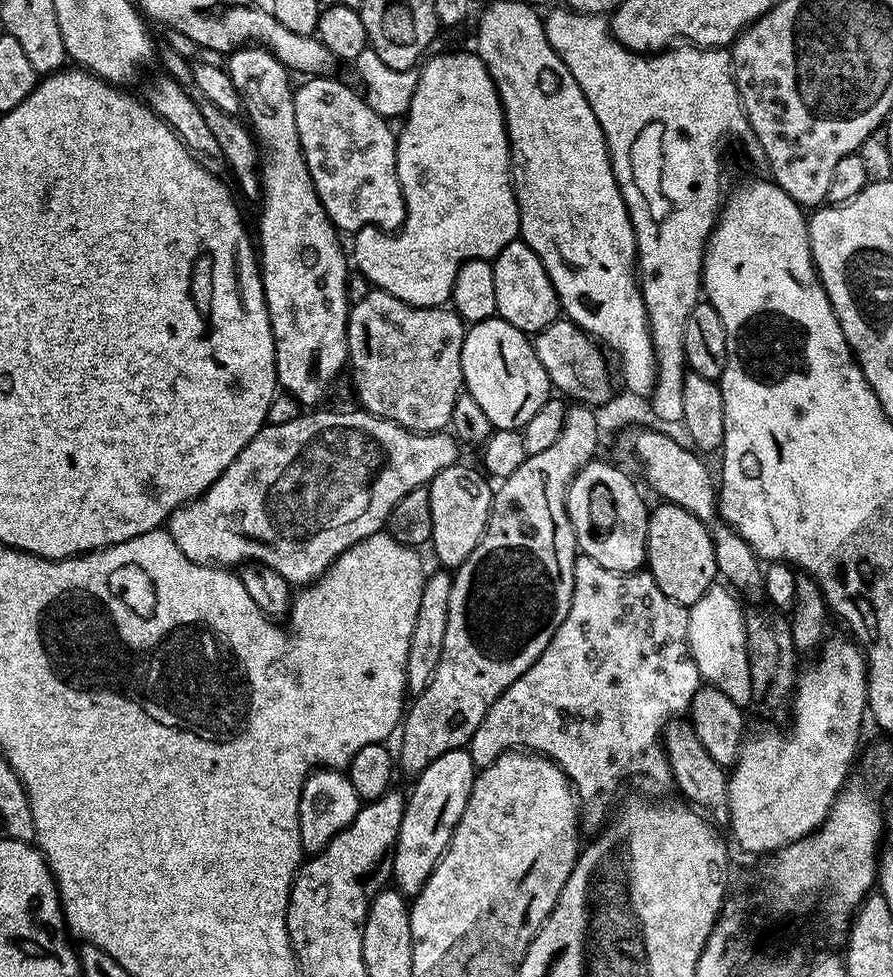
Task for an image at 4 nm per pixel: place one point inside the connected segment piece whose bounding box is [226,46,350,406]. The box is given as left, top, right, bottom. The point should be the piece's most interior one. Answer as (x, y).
(303, 268)

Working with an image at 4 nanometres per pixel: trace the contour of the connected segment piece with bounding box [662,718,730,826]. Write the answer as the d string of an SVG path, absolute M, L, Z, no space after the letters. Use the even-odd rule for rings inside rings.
M687 719L669 720L667 726L664 727L662 739L664 753L668 756L668 771L671 779L673 781L676 779L676 784L680 787L681 793L679 792L679 795L693 808L707 816L713 824L717 826L727 825L730 820L730 797L727 793L729 773L718 762L714 762L714 758L710 758L710 754L706 752L706 746L702 746L702 742L698 742L698 734Z

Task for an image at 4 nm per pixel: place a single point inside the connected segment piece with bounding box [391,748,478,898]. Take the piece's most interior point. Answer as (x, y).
(431, 814)

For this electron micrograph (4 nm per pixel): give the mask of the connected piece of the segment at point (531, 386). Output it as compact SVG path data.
M499 318L475 321L465 331L462 342L462 374L467 395L472 396L474 402L478 402L478 406L482 406L486 418L490 418L492 427L496 430L505 428L515 432L524 429L526 422L530 422L530 418L538 414L539 408L549 400L550 393L553 391L546 370L542 368L535 354L535 346L529 333L518 330L510 326L510 322Z

